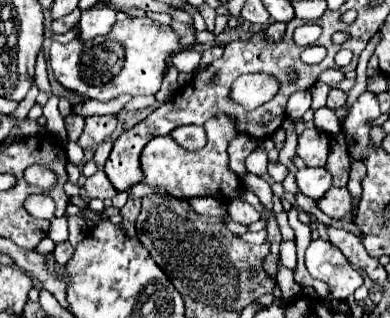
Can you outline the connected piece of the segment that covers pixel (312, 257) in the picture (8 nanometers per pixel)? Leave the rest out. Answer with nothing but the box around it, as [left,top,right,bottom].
[305,240,363,300]

